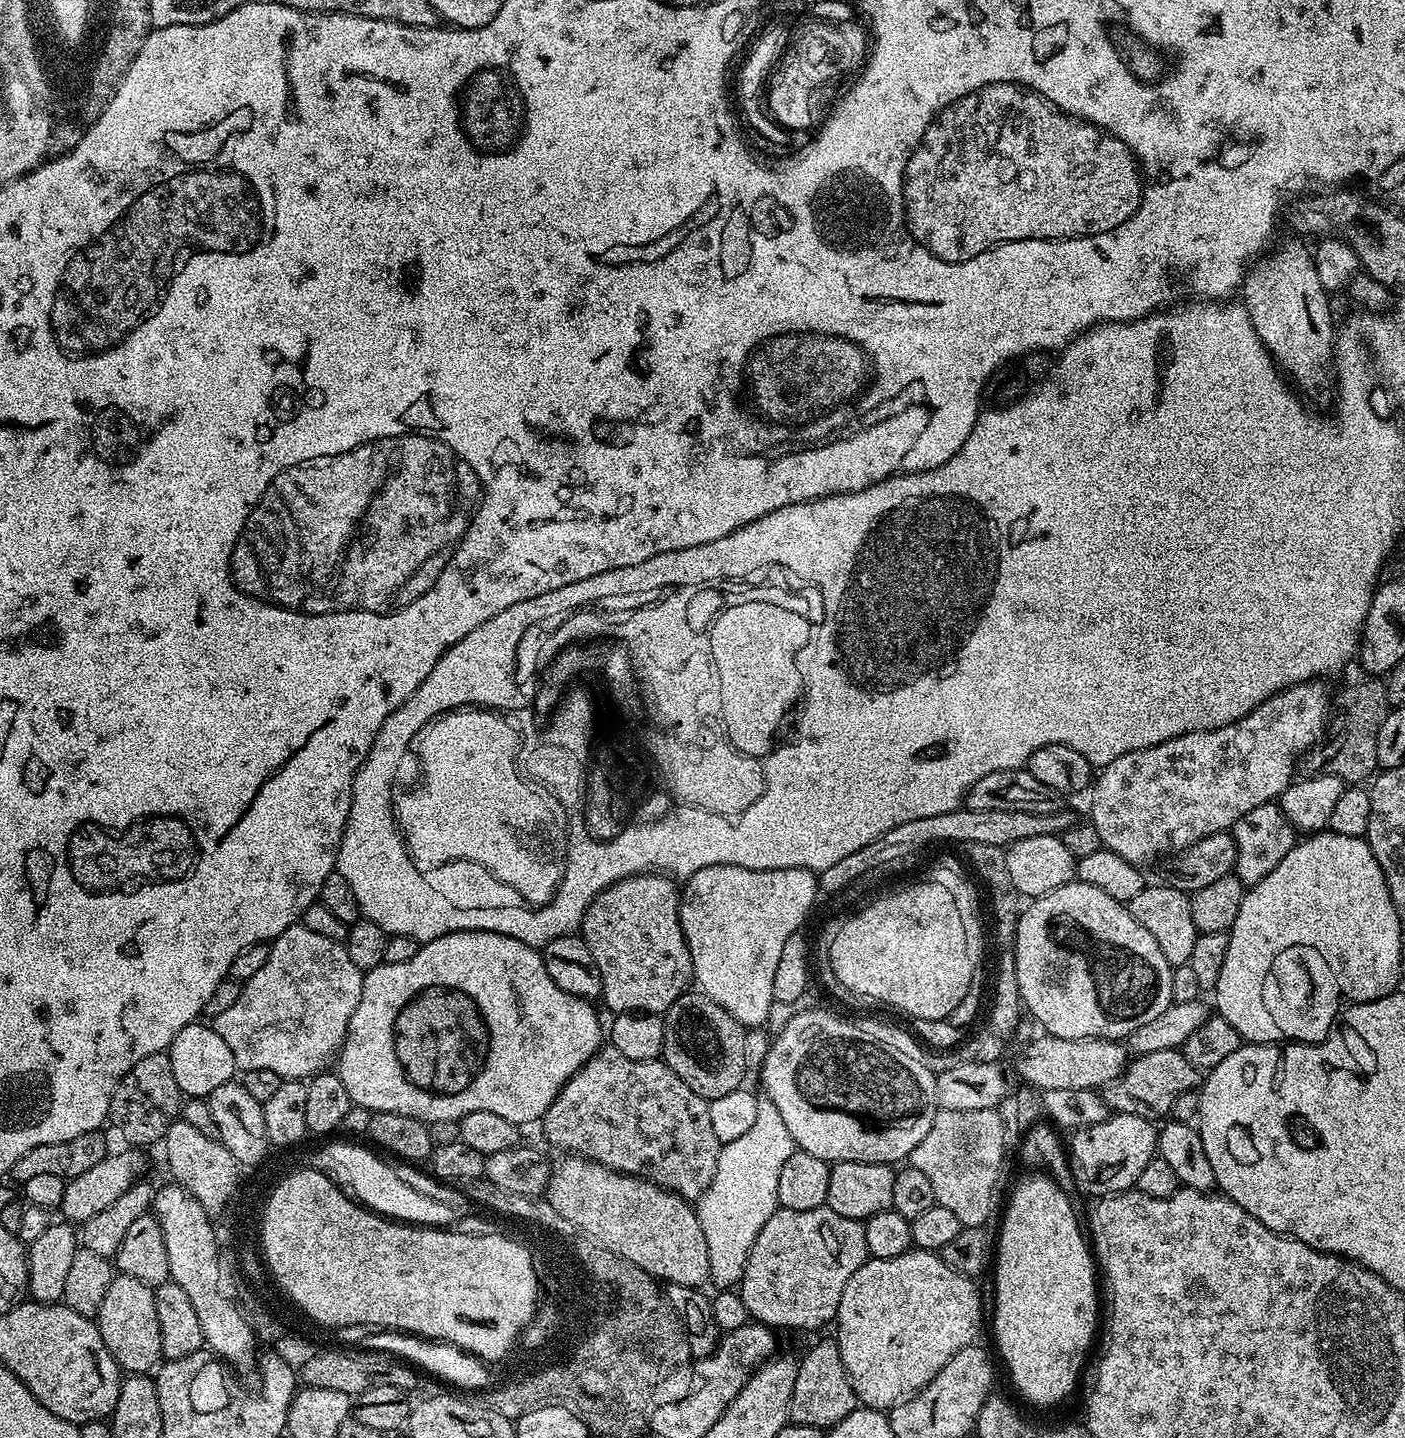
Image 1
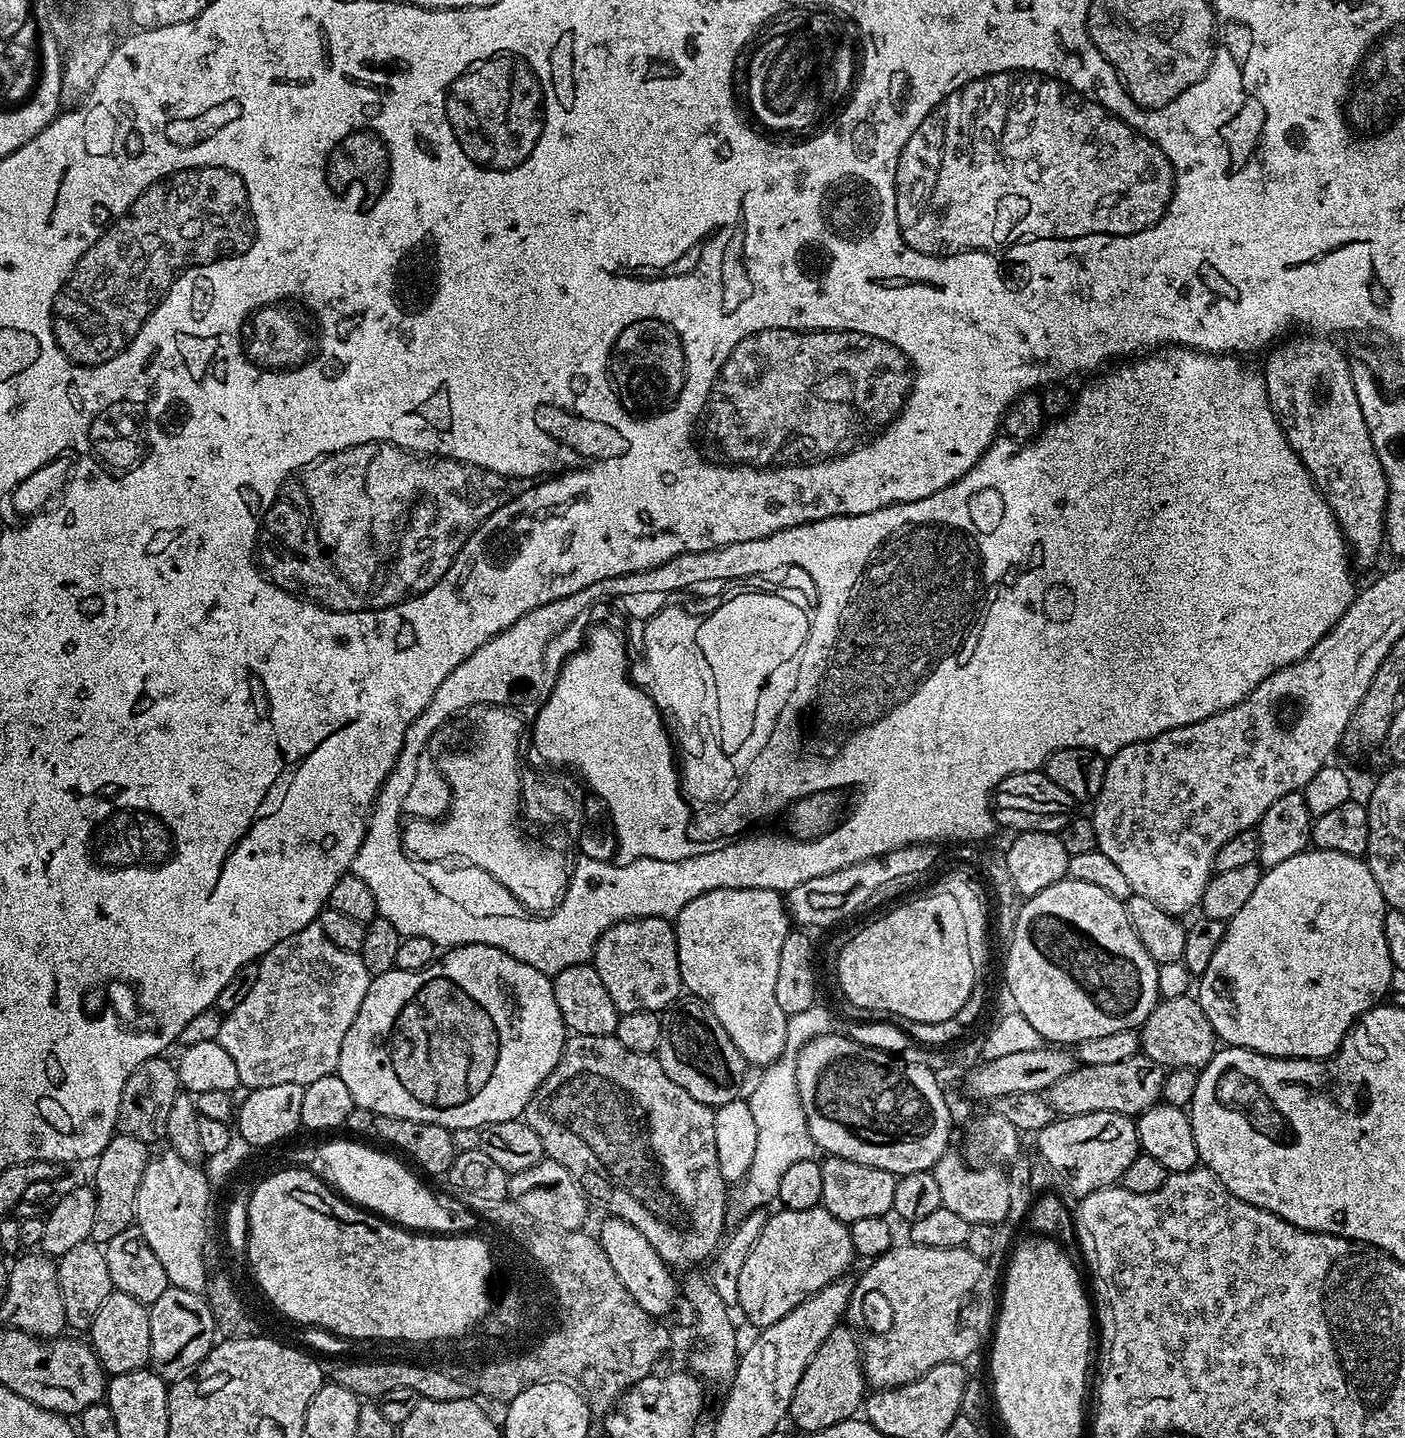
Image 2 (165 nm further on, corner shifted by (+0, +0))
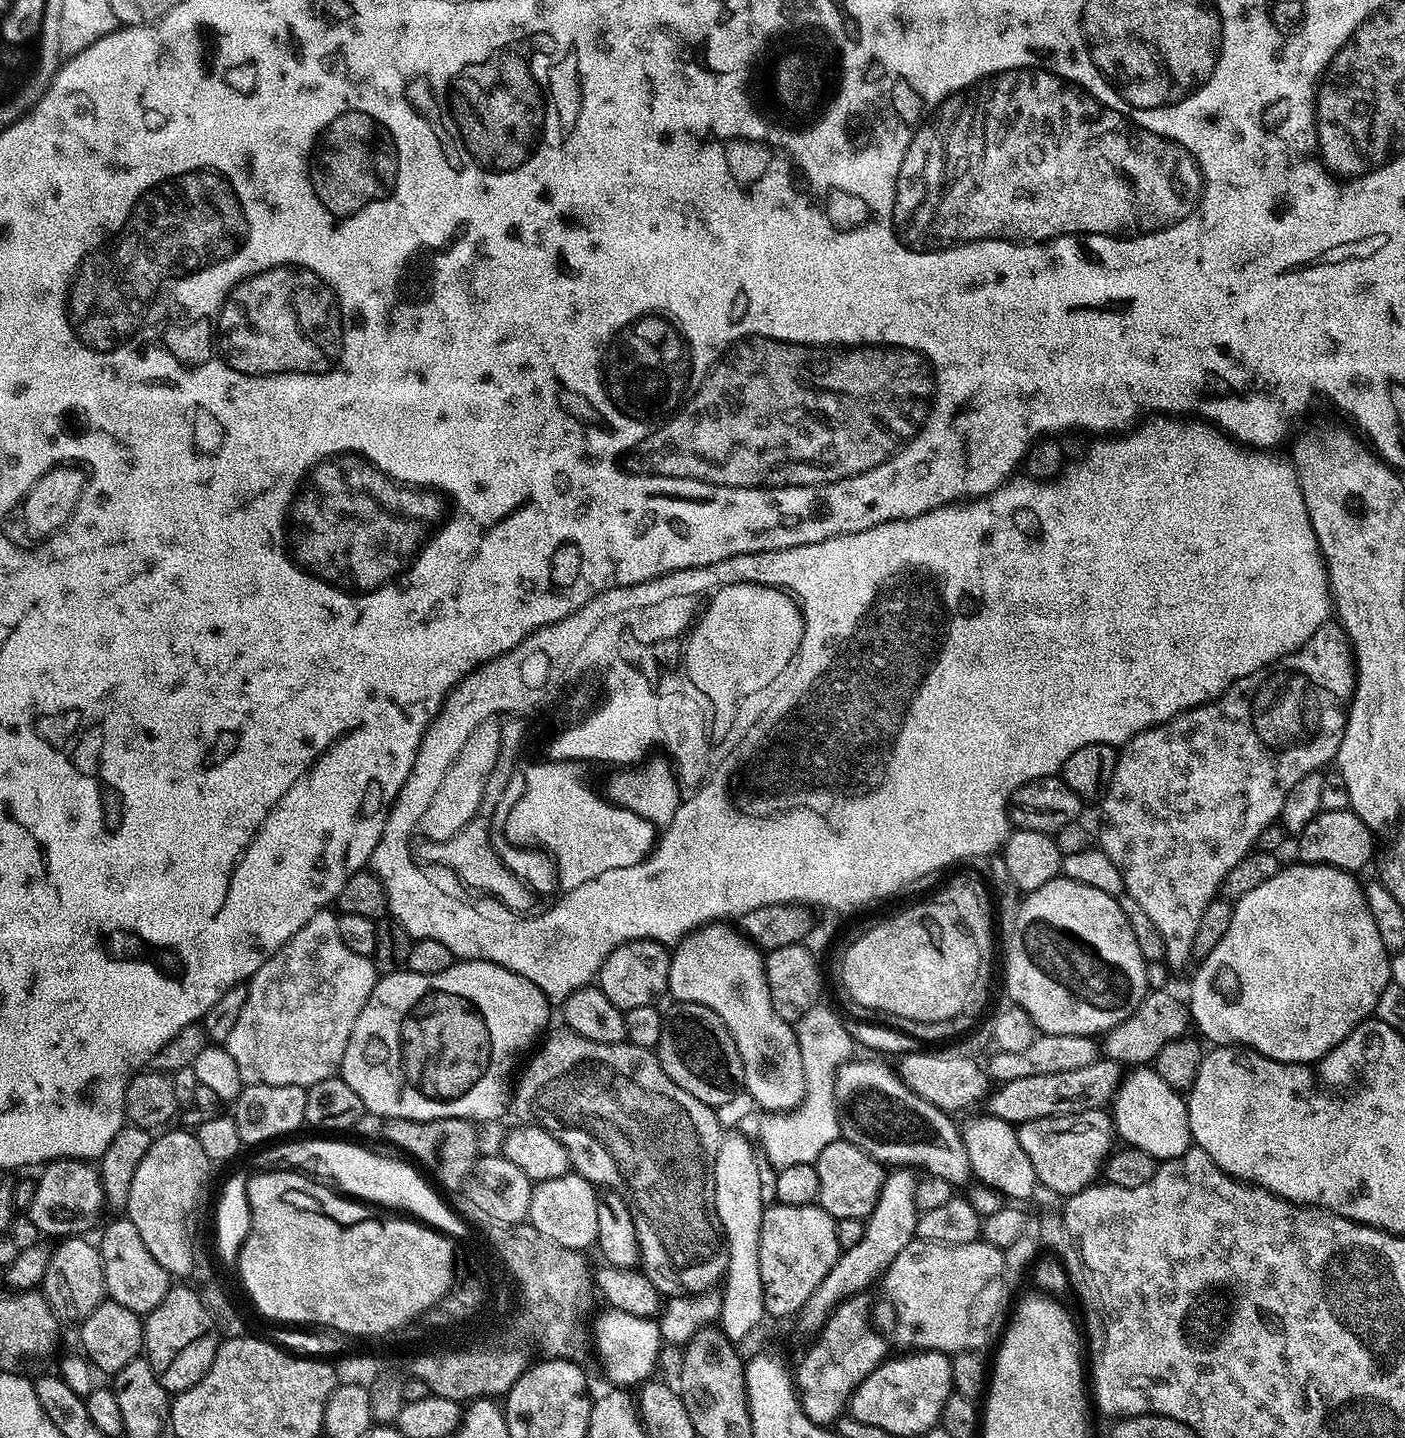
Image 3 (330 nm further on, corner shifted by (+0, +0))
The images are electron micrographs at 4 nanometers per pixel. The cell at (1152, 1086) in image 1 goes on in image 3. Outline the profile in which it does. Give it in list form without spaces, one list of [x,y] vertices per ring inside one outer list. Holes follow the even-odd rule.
[[[1097,1058],[1083,1070],[1066,1070],[1062,1074],[1034,1074],[1034,1078],[1014,1078],[1000,1084],[997,1092],[993,1091],[987,1097],[989,1100],[986,1112],[987,1115],[997,1116],[1013,1126],[1038,1118],[1082,1114],[1086,1110],[1104,1108],[1111,1101],[1121,1076],[1121,1065],[1107,1058]]]

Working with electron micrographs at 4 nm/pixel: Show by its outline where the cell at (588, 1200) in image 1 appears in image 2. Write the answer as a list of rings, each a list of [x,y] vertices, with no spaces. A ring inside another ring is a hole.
[[[692,1270],[685,1276],[688,1277],[682,1280],[682,1296],[696,1311],[694,1331],[696,1330],[700,1335],[701,1342],[704,1343],[701,1348],[696,1348],[692,1352],[691,1371],[699,1376],[701,1381],[707,1382],[709,1385],[712,1383],[728,1386],[732,1383],[736,1373],[738,1359],[736,1328],[732,1325],[731,1318],[728,1317],[729,1309],[722,1298],[718,1296],[717,1290],[714,1290],[714,1286],[703,1271]]]

